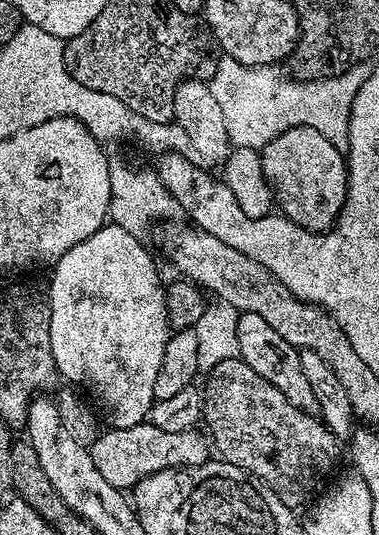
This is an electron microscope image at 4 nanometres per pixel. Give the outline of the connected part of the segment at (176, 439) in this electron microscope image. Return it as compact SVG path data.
M146 420L131 428L105 428L89 446L89 455L95 460L100 475L117 490L132 491L141 478L164 470L179 470L186 466L198 466L210 461L211 442L200 429L187 432L163 432Z

